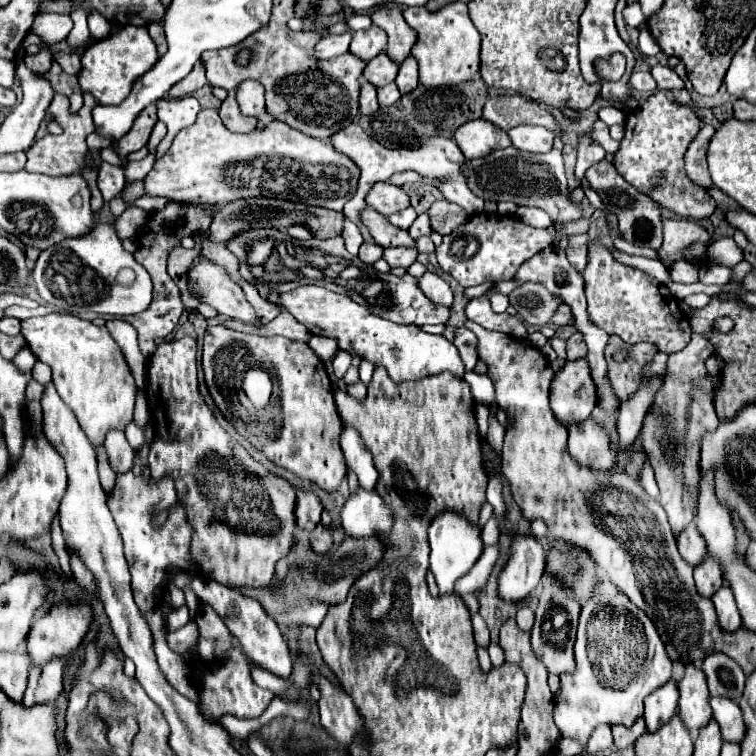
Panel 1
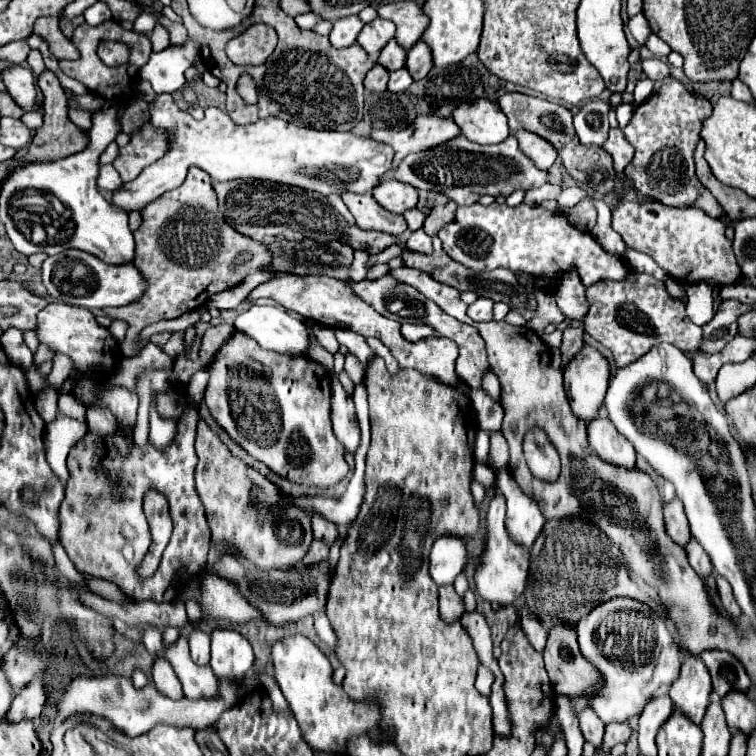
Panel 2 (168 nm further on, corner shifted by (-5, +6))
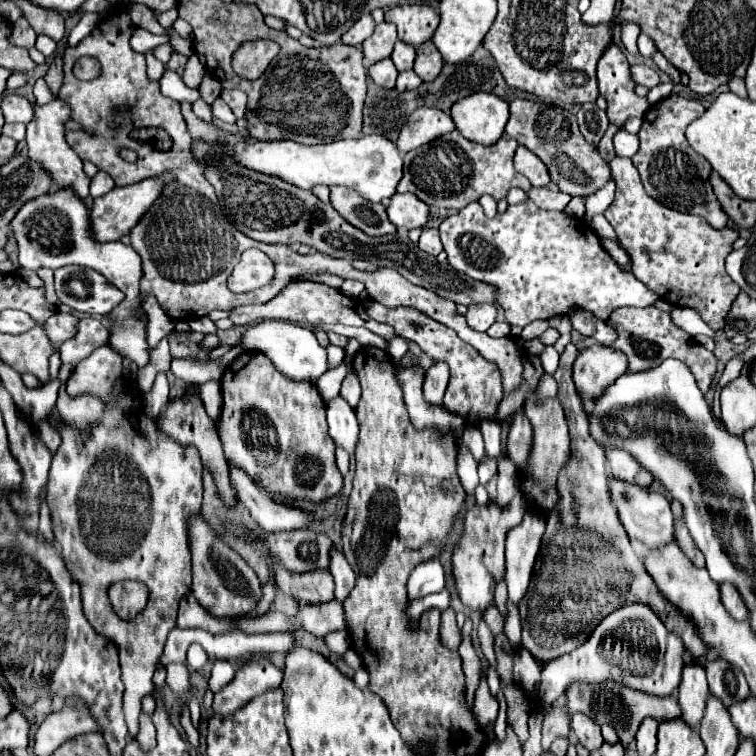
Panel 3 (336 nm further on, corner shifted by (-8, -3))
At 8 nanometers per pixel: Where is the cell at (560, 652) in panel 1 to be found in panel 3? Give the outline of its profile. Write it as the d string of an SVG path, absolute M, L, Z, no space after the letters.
M573 683L573 687L567 687L565 697L567 697L567 707L569 707L571 715L585 713L595 723L613 725L619 731L619 735L621 735L619 739L621 739L621 743L625 747L635 739L637 727L645 717L655 717L659 721L661 719L681 717L681 709L679 709L677 699L673 695L669 695L669 697L653 697L653 695L623 687L619 683L607 683L607 687L601 685L601 683Z

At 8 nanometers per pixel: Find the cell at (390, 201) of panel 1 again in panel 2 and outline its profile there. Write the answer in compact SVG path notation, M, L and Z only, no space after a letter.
M384 180L374 188L374 198L380 202L382 208L394 214L402 214L408 208L414 208L418 202L418 190L414 186L398 182L398 180Z

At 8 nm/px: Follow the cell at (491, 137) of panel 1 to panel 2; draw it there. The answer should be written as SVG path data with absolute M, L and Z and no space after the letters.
M478 98L464 102L452 114L462 134L478 144L498 144L510 136L508 120L494 100Z

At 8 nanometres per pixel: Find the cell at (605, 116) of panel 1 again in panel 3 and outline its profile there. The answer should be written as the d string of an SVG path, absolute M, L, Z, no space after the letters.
M617 131L615 137L613 137L613 143L615 143L617 155L633 157L637 153L639 139L637 139L637 135L631 135L631 133L625 133L625 131Z

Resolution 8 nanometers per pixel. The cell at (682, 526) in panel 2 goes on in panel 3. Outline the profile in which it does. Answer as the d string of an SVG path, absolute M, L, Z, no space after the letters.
M609 479L609 489L611 489L613 507L619 511L619 519L631 539L643 541L649 549L665 547L665 543L675 541L675 521L669 507L669 499L663 493L649 491L643 487L633 487L631 483L617 479Z

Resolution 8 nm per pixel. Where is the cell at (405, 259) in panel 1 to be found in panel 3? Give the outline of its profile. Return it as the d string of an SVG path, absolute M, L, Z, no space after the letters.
M423 229L417 245L421 247L421 251L425 251L425 253L429 253L429 255L433 255L433 257L437 257L437 255L443 251L437 229Z

